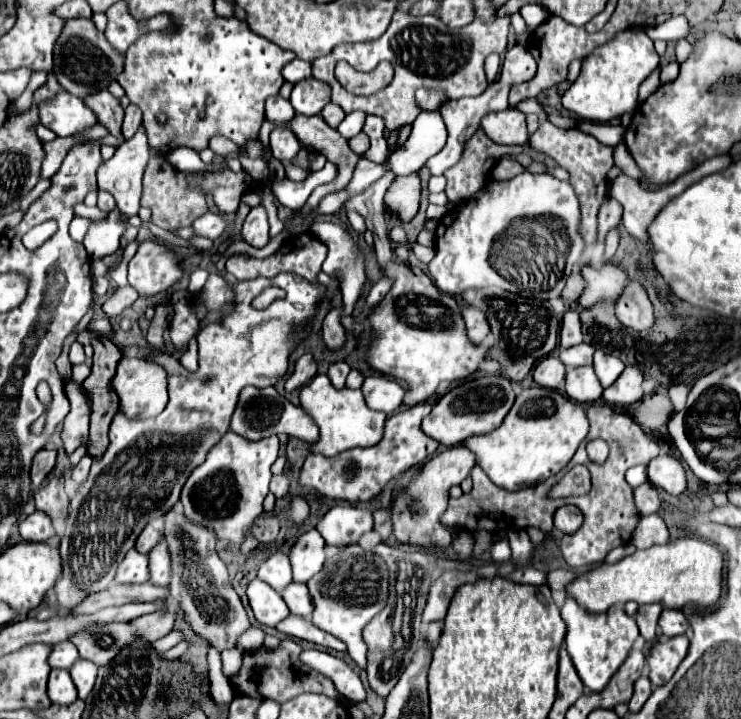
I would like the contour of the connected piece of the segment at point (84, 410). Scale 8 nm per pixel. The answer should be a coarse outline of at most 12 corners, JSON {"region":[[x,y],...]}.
{"region":[[75,381],[67,383],[71,411],[61,439],[71,455],[89,437],[87,397]]}

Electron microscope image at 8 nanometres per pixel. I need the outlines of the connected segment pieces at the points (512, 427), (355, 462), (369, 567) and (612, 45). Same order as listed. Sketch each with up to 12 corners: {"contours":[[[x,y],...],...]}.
{"contours":[[[523,389],[461,445],[503,489],[557,475],[587,437],[583,405]],[[429,403],[385,421],[373,447],[309,455],[299,483],[349,503],[373,499],[439,447]],[[357,543],[307,581],[321,631],[359,669],[363,627],[385,607],[385,561]],[[621,31],[583,59],[563,107],[589,121],[633,113],[659,55]]]}

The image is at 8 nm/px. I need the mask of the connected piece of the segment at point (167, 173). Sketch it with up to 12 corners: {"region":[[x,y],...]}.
{"region":[[149,159],[141,205],[151,223],[175,231],[207,211],[187,173]]}

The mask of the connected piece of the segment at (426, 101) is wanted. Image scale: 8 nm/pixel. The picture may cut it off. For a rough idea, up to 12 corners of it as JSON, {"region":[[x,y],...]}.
{"region":[[417,89],[421,111],[435,111],[447,101],[445,89]]}

